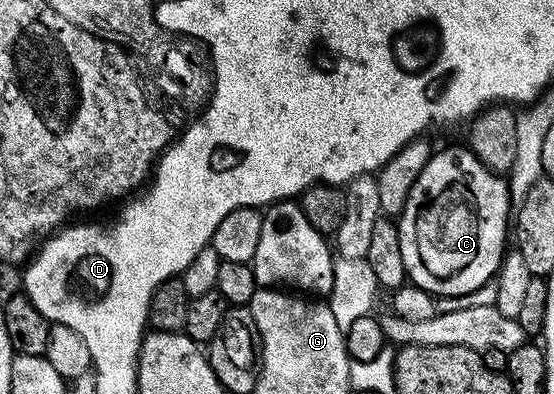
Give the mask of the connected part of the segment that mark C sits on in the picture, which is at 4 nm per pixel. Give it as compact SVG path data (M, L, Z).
M469 147L431 152L430 161L420 171L420 179L416 179L397 222L409 284L438 297L463 297L491 284L508 252L506 233L508 237L512 229L512 202L507 178L480 163Z

